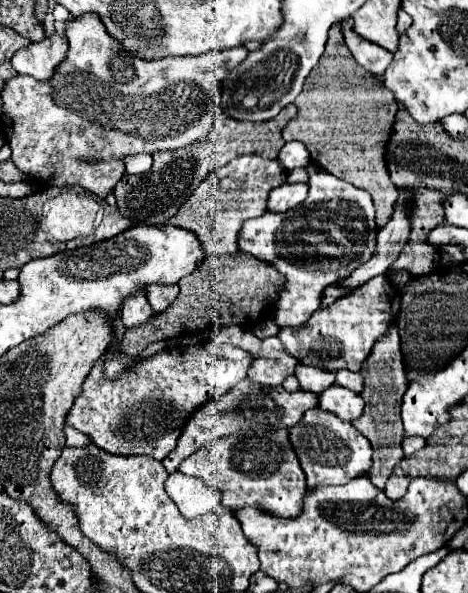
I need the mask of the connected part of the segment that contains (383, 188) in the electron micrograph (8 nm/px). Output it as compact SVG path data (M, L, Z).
M340 24L332 26L328 32L326 50L308 74L294 104L298 114L284 126L284 140L304 142L314 164L340 180L364 188L374 200L376 226L384 226L392 216L392 206L396 202L396 186L388 176L386 146L392 136L398 104L392 94L384 90L380 78L356 64L350 50L344 46Z

